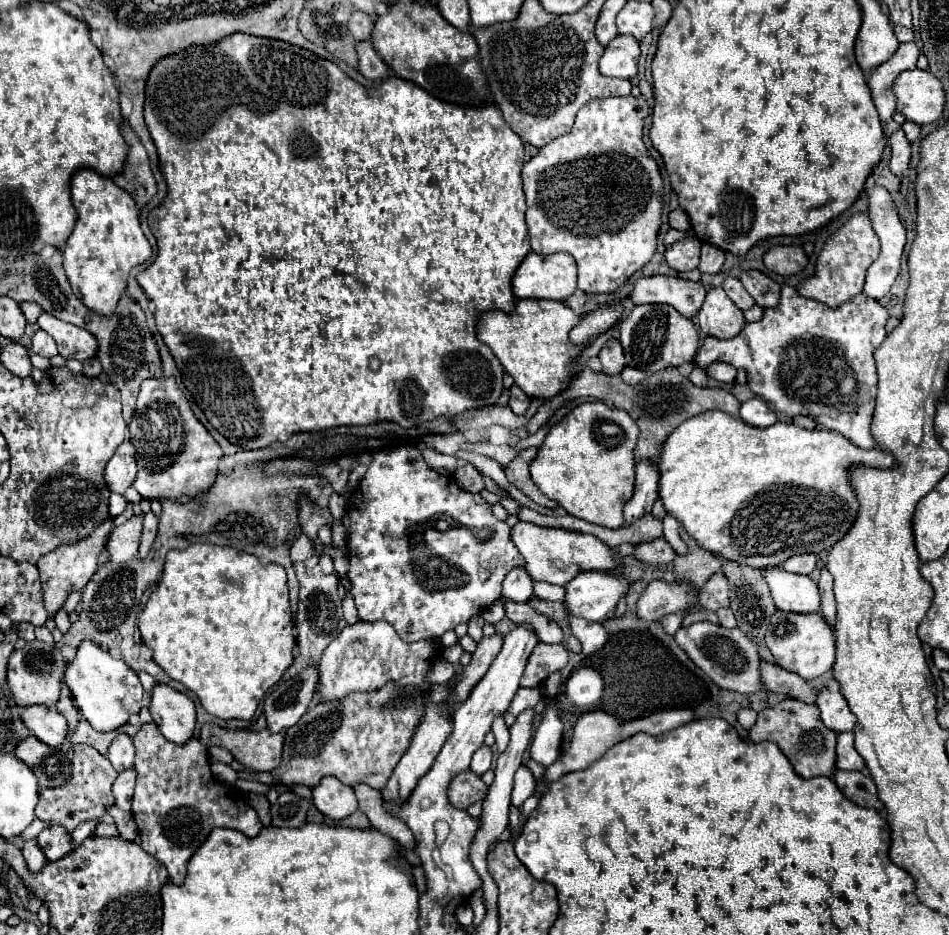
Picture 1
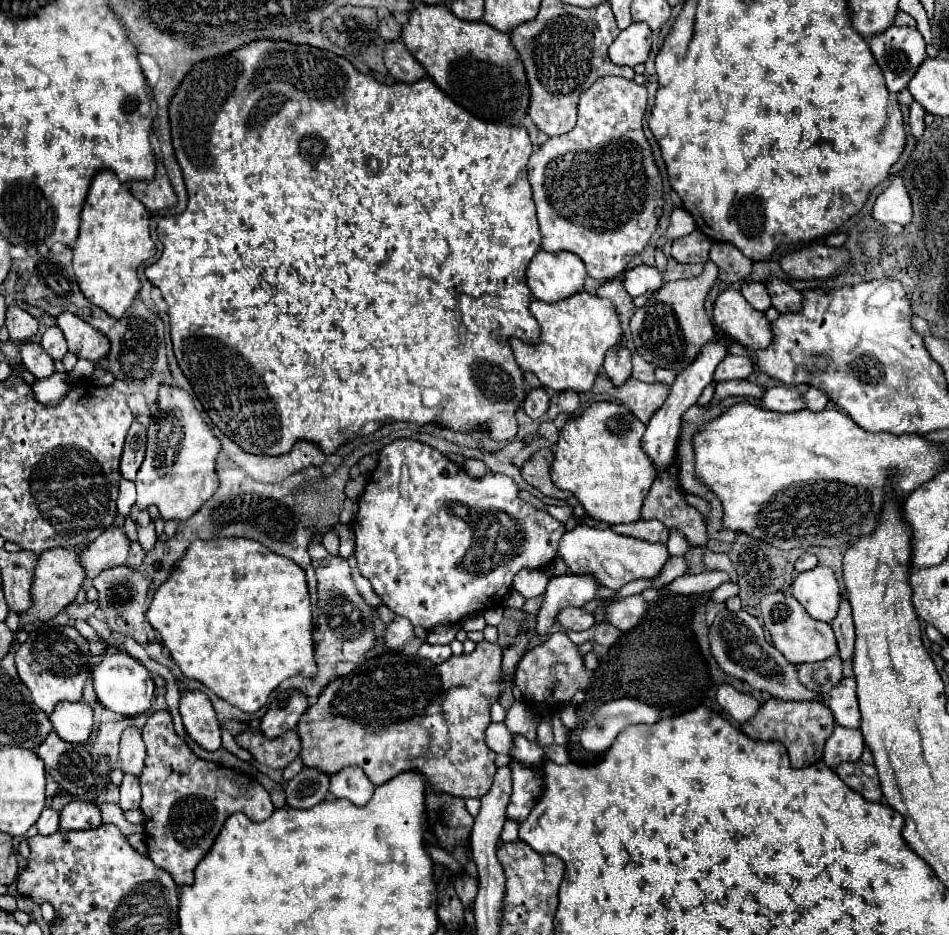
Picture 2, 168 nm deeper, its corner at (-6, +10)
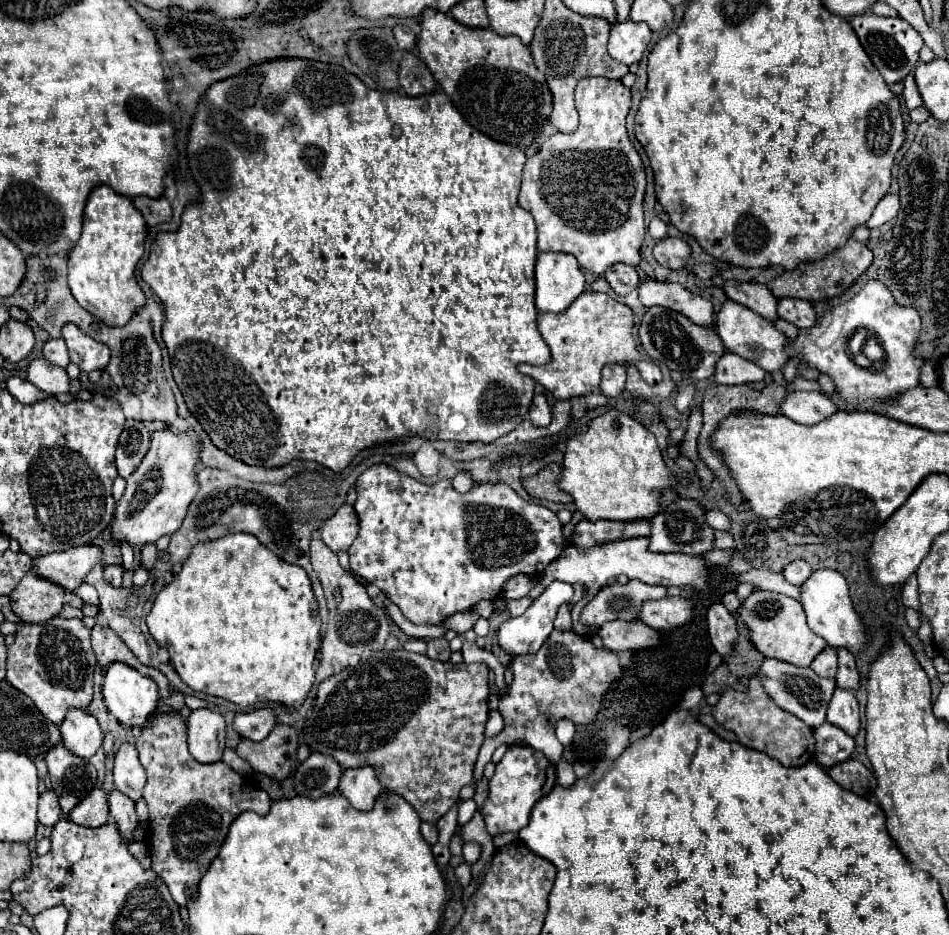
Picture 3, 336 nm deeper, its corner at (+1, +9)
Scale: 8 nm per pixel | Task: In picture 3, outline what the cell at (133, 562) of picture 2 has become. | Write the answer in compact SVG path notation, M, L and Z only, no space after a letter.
M113 564L113 566L105 566L105 580L109 580L109 584L113 586L121 586L121 578L123 578L125 568L121 564Z

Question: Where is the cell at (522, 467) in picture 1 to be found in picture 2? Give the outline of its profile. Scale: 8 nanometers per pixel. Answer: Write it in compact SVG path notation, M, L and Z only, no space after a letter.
M550 449L536 451L534 457L530 461L526 461L526 465L522 467L522 477L526 479L528 485L536 487L546 497L568 499L568 497L572 497L572 493L564 491L564 489L558 489L552 483L552 479L550 479L550 465L552 465L552 461L554 461L554 453Z

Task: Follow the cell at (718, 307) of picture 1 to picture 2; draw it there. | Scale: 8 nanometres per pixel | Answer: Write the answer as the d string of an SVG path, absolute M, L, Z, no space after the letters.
M726 289L714 303L714 323L752 355L766 349L774 335L764 313L756 311L736 289Z

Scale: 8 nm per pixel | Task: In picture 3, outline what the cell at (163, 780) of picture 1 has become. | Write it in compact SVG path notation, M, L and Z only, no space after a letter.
M155 714L155 718L141 728L141 734L137 736L135 746L139 750L141 764L147 772L143 800L147 802L147 808L149 808L151 868L167 884L173 900L179 906L185 906L185 902L187 902L185 888L189 886L191 892L195 892L199 878L207 870L209 862L217 856L219 846L227 836L231 822L245 810L255 810L257 814L265 816L271 808L271 800L269 800L265 790L261 790L255 782L245 780L237 772L233 772L227 764L223 764L223 762L213 762L213 764L197 762L187 750L187 728L185 728L185 720L179 714Z

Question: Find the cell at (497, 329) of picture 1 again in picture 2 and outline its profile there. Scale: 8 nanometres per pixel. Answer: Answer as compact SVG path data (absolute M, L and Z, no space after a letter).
M580 291L558 303L544 303L536 299L530 305L530 311L540 323L542 341L540 345L528 345L520 339L510 339L516 363L522 371L534 373L542 385L552 391L590 391L604 363L604 353L610 347L620 345L624 337L616 307L608 299Z

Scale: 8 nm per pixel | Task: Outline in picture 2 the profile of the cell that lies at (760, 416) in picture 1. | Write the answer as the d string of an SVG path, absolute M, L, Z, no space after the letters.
M770 387L766 389L762 397L762 407L780 411L780 413L788 413L788 411L804 409L806 403L804 403L804 395L796 391L794 387Z

